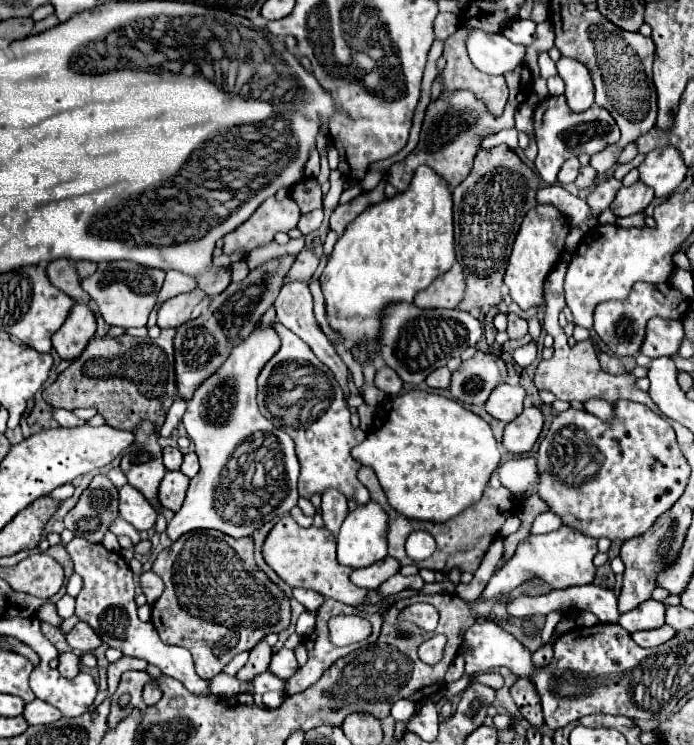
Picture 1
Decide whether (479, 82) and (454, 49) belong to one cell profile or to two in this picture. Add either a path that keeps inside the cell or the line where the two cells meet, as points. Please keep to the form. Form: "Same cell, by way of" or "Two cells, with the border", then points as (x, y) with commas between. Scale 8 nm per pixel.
Same cell, by way of (464, 63)

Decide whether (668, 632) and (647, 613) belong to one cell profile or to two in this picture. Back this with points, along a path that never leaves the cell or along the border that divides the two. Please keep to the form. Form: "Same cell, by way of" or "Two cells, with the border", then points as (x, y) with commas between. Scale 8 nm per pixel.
Two cells, with the border (631, 634), (635, 634), (637, 631), (648, 631), (651, 629), (658, 629), (659, 627), (662, 627), (666, 624)

